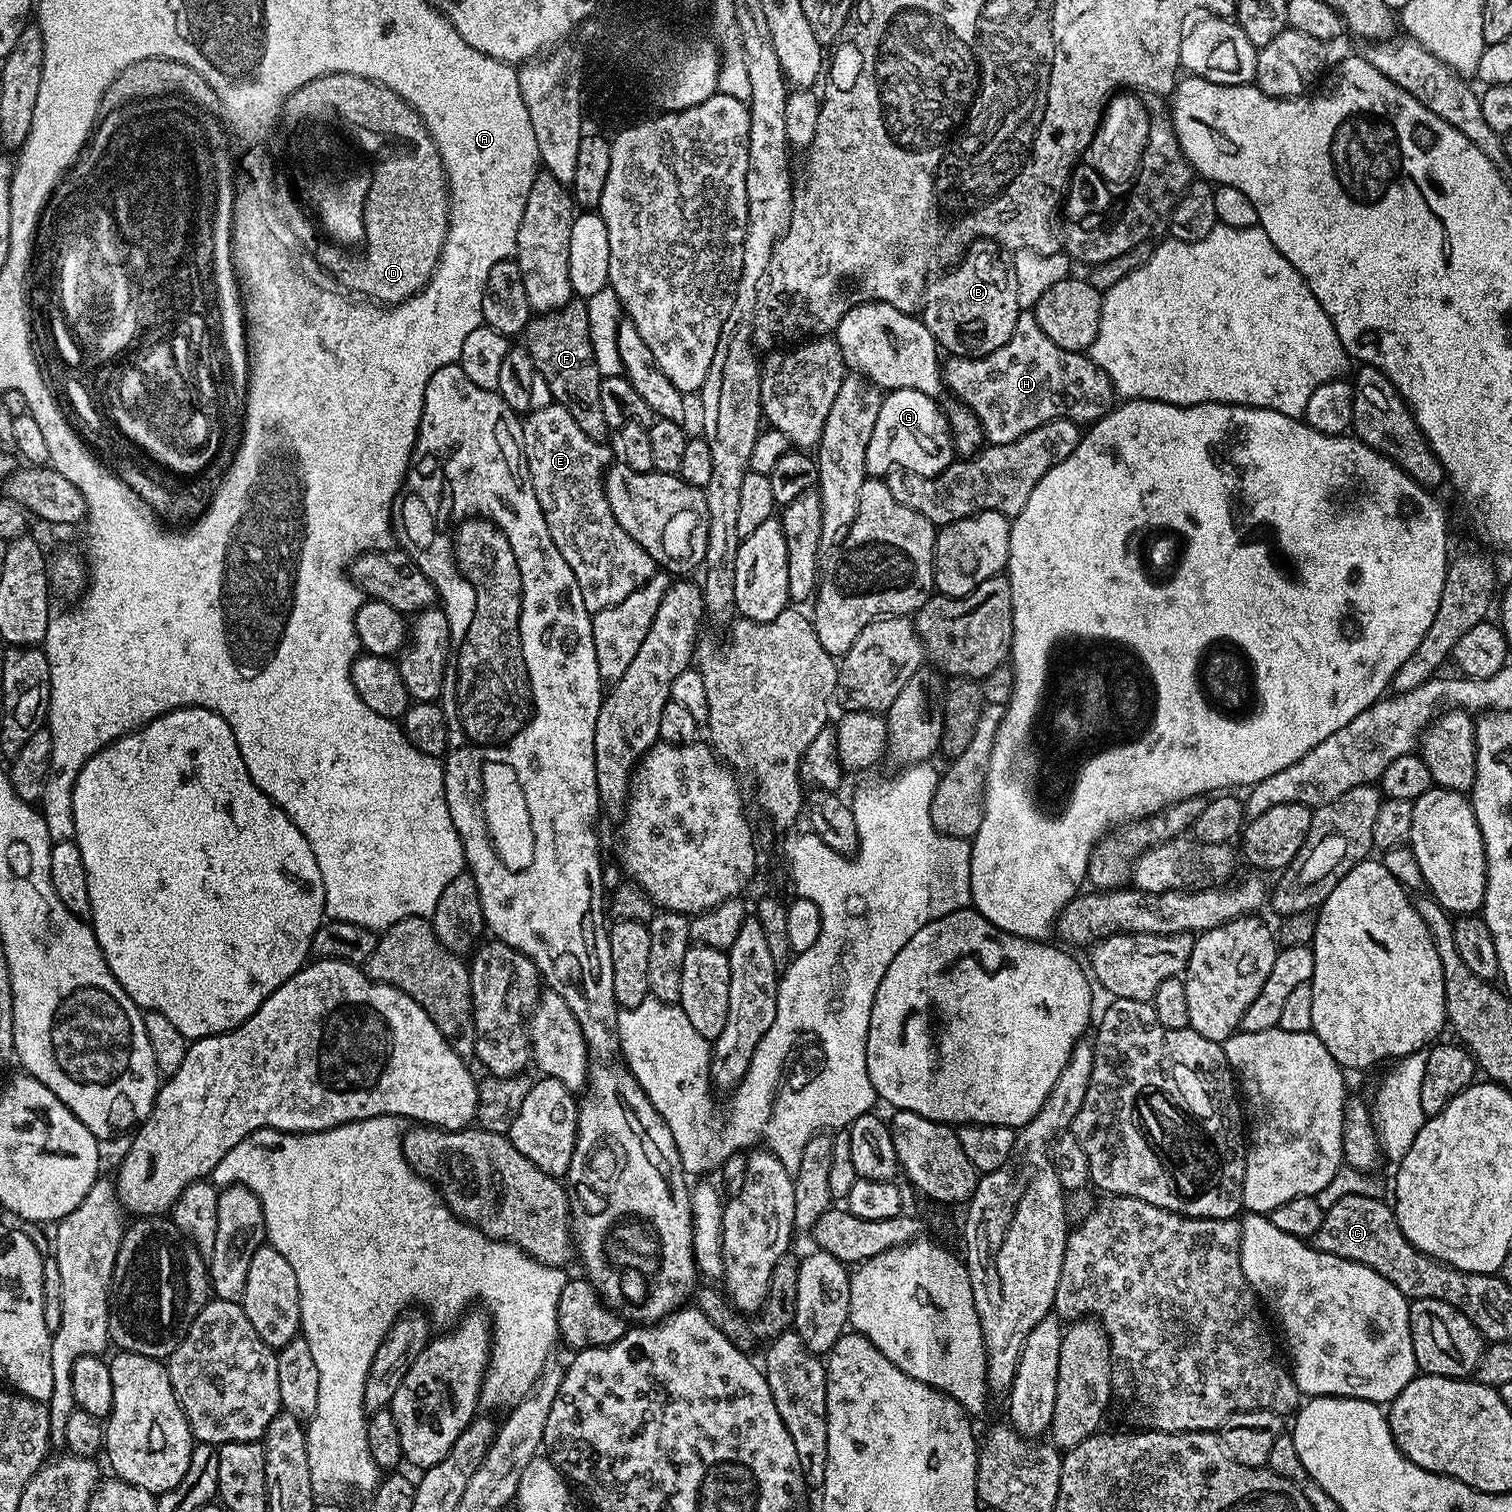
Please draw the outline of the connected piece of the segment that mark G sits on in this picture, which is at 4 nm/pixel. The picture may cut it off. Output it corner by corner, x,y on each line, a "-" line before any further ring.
894,390
893,392
888,392
884,396
884,401
882,402
882,410
878,410
878,418
874,422
874,434
870,434
870,446
866,446
866,473
872,478
884,478
887,477
888,471
892,468
905,468
910,470
914,474
922,474
923,476
936,476
938,473
947,468
949,464
952,463
954,459
954,449
952,446
952,431
948,425
948,418
943,407
939,408
937,401
931,396
922,394
918,390

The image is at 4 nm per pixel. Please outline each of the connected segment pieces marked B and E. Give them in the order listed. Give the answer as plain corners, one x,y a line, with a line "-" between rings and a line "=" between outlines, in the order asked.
975,240
971,251
945,276
948,277
944,281
933,279
925,287
922,301
922,312
924,308
922,319
930,334
936,339
937,345
945,353
953,356
985,356
998,350
998,346
1006,346
1006,342
1014,334
1014,326
1022,309
1018,302
1018,286
1014,270
1000,245
995,240
=
555,402
544,409
529,411
523,426
524,461
528,463
528,473
538,498
538,506
542,506
550,538
554,538
554,546
558,546
570,570
574,570
574,578
578,578
586,610
595,614
610,606
618,606
618,602
630,598
634,590
642,587
651,576
657,575
658,565
652,561
650,554
646,554
646,550
642,550
642,546
638,546
638,542
634,542
634,538
630,538
630,534
626,534
626,530
622,530
622,526
618,526
610,510
602,477
613,463
613,449
607,443
582,434
582,430
578,430
578,422
574,422
567,410

